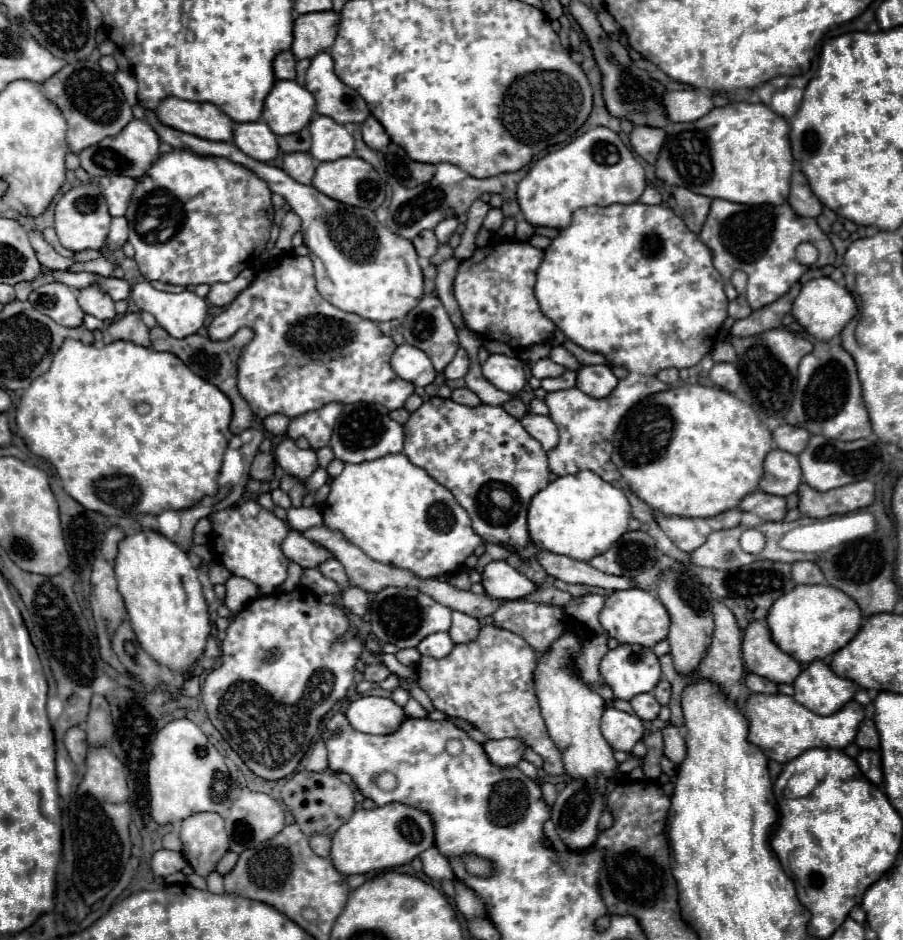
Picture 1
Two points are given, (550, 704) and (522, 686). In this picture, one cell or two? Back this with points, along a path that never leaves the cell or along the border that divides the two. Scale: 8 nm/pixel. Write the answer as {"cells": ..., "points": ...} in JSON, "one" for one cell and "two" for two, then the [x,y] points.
{"cells":"two","points":[[538,655],[536,668],[533,671],[535,694],[549,736],[551,736],[553,742],[561,751],[565,773]]}

